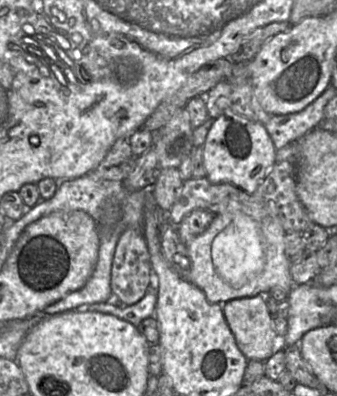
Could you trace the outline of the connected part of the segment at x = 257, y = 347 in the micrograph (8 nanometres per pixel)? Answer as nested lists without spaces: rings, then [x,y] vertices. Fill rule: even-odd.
[[[256,295],[230,300],[222,309],[245,358],[264,363],[273,355],[273,340],[277,336],[265,302],[262,295]]]

